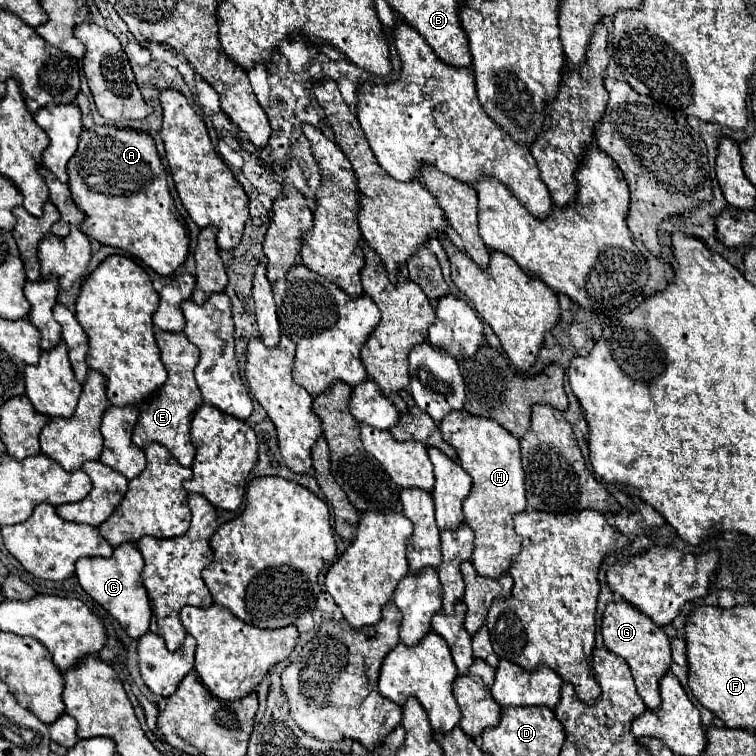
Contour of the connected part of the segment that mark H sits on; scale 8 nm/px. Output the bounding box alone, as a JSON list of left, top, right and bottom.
[439,411,527,579]

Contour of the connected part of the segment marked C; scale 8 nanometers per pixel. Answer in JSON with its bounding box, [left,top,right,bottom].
[77,543,151,639]

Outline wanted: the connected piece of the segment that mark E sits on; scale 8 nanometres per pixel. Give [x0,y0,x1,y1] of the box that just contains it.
[133,331,203,467]

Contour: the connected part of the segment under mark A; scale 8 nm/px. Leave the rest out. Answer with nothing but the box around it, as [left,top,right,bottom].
[67,127,189,277]

